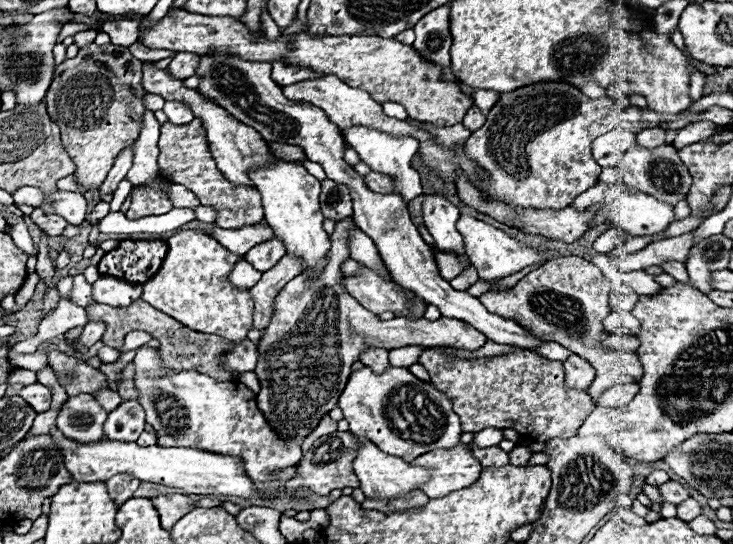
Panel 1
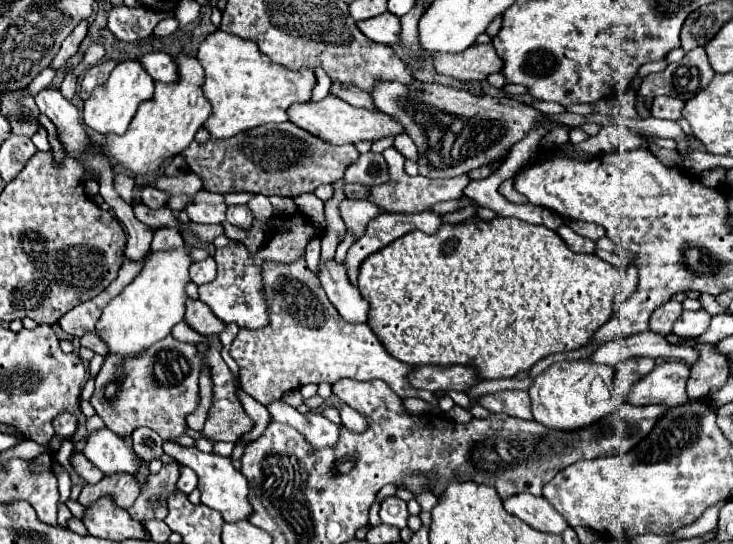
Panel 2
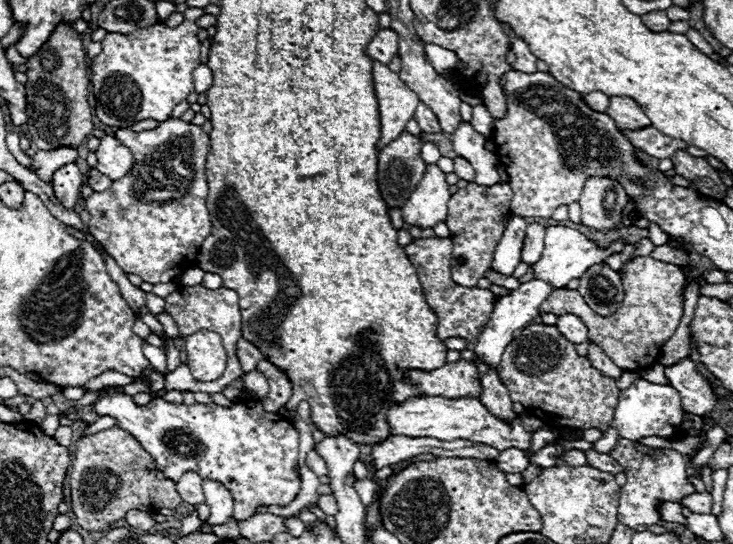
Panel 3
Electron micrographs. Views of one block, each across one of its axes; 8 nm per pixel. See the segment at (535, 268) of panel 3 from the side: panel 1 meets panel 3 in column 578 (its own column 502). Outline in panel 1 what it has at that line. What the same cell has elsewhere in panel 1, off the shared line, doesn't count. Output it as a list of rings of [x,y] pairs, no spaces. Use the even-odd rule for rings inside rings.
[[[462,214],[458,224],[456,224],[458,232],[462,234],[464,238],[464,248],[466,248],[466,254],[470,258],[470,264],[476,266],[478,274],[484,278],[484,280],[492,280],[492,278],[506,278],[510,274],[516,274],[520,272],[522,268],[526,266],[532,266],[532,264],[538,264],[542,260],[546,260],[540,252],[536,252],[534,248],[526,248],[522,246],[520,242],[516,242],[514,238],[510,238],[508,234],[504,234],[502,230],[482,222],[482,220],[476,220],[472,216],[466,216]]]

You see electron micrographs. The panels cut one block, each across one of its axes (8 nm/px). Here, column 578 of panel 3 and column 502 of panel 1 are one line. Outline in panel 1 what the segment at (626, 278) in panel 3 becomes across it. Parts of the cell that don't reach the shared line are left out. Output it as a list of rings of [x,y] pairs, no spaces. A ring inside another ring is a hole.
[[[562,256],[548,260],[542,268],[526,274],[508,294],[486,292],[480,302],[494,314],[514,320],[526,332],[540,336],[544,342],[558,342],[570,352],[586,358],[596,368],[596,382],[588,388],[592,400],[596,400],[604,390],[618,382],[640,382],[642,364],[634,350],[610,352],[600,342],[608,338],[602,322],[610,314],[610,282],[606,276],[588,260],[578,256]],[[556,296],[556,298],[554,298]]]

